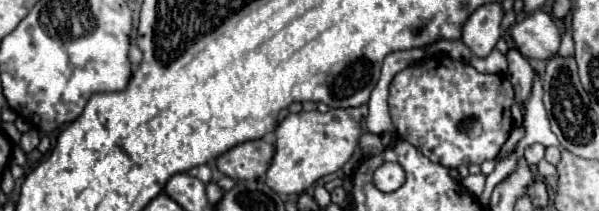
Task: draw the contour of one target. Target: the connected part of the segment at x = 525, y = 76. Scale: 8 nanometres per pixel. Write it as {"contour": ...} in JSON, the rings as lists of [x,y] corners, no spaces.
{"contour":[[[510,48],[506,58],[508,58],[508,78],[516,92],[516,104],[512,108],[512,118],[515,126],[520,126],[523,122],[522,108],[525,107],[526,100],[530,96],[534,70],[516,48]]]}

